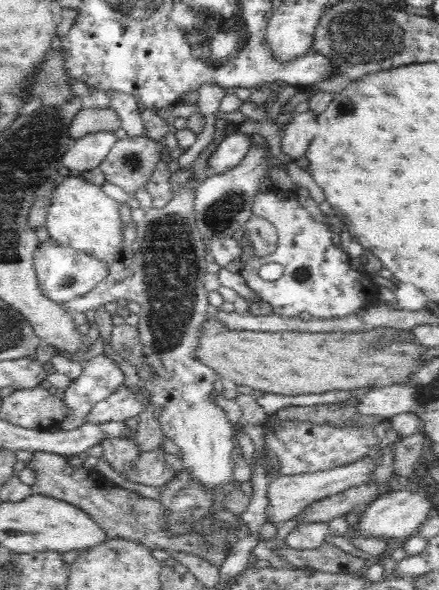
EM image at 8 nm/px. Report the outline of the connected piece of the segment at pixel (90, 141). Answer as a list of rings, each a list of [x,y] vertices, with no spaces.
[[[103,131],[75,139],[62,159],[66,172],[83,174],[100,167],[117,142],[118,138],[113,132]]]

